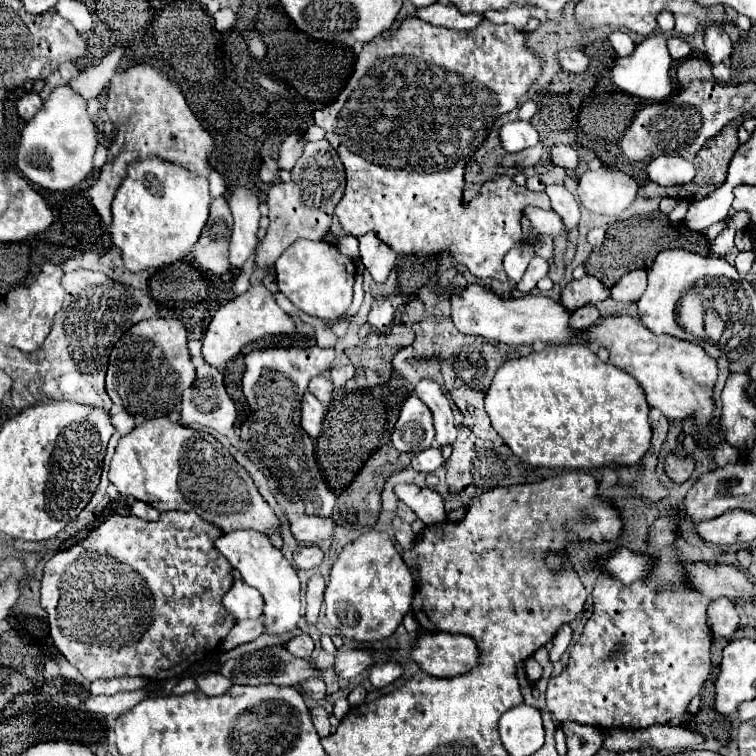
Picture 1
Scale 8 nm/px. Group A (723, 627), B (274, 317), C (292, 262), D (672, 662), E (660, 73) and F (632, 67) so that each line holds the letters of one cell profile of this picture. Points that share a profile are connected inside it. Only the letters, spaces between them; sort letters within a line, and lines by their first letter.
A
B
C
D
E F

